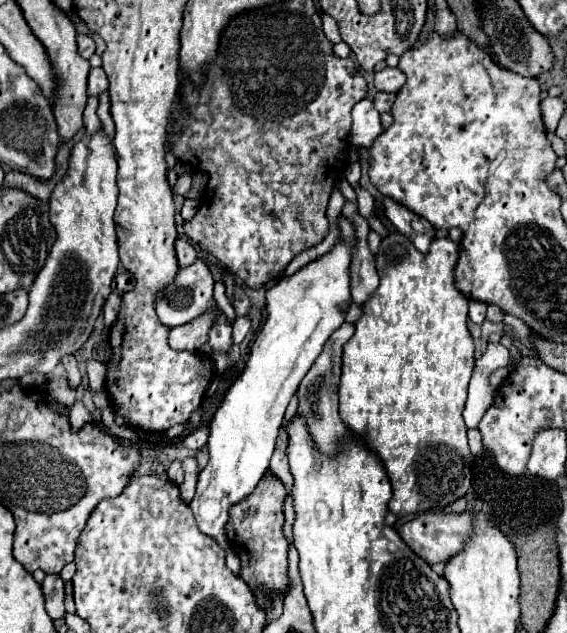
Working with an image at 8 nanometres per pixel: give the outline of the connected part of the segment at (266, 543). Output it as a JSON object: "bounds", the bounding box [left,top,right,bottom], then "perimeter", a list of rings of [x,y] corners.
{"bounds":[227,474,289,596],"perimeter":[[[265,474],[259,482],[259,488],[247,496],[247,500],[235,504],[231,508],[231,520],[227,522],[227,538],[231,548],[241,558],[241,578],[251,588],[269,590],[273,596],[275,592],[285,594],[289,588],[287,578],[287,540],[283,536],[283,500],[285,500],[285,486],[273,476]]]}

